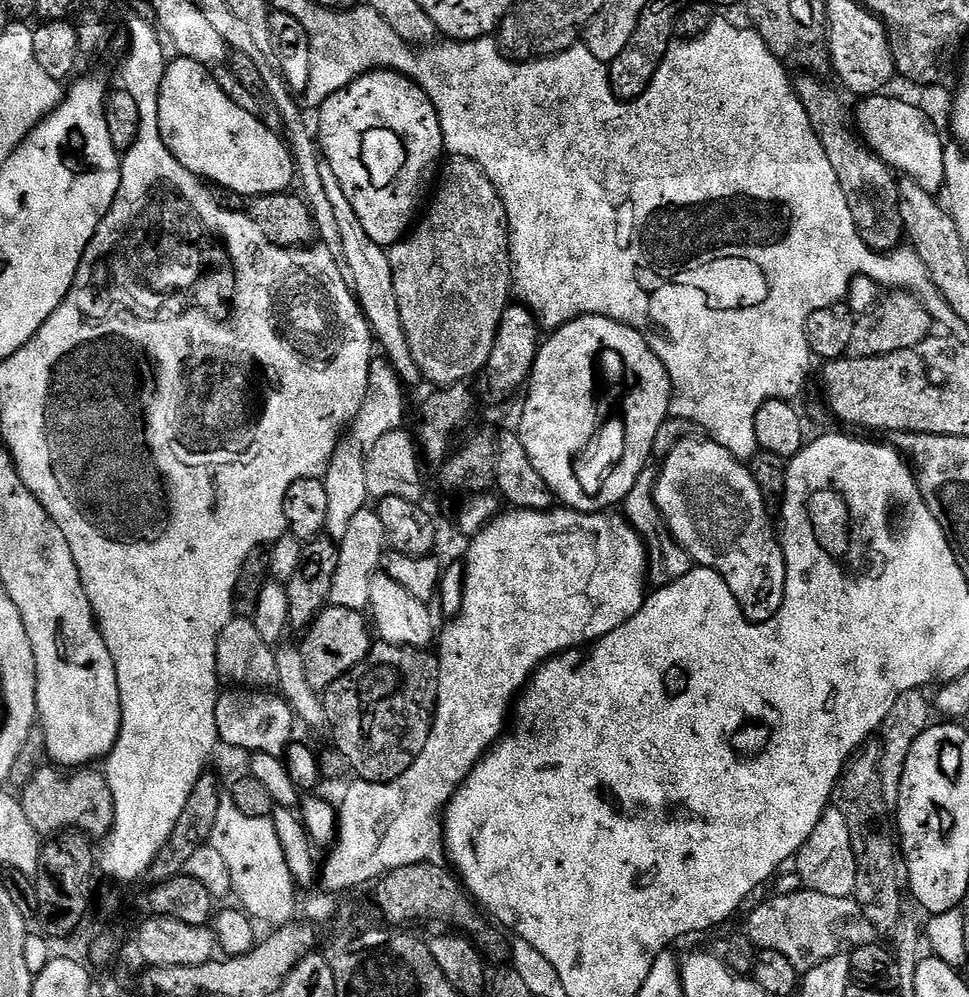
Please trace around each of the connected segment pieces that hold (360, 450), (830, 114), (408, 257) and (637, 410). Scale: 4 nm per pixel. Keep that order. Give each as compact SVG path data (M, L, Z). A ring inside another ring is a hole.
M384 356L373 357L366 397L363 398L362 407L358 410L358 414L352 420L344 436L336 444L334 454L331 456L331 461L322 477L326 486L326 499L329 502L326 532L337 542L344 538L345 533L355 523L354 518L370 500L364 475L366 452L371 450L376 441L384 434L399 429L403 425L404 400L402 390L404 390L402 381L389 360Z
M810 76L797 77L794 82L796 96L800 98L807 112L811 129L822 146L831 170L838 177L852 225L868 249L881 253L893 250L904 236L899 206L899 183L895 173L864 145L850 127L841 98L816 80L819 79Z
M455 157L448 162L443 165L440 189L424 221L422 216L410 234L387 249L402 326L421 377L432 386L468 382L479 377L490 358L500 319L510 304L508 230L499 196L475 160Z
M580 316L571 320L563 328L555 329L548 341L539 345L536 364L532 368L531 379L526 385L528 397L519 412L524 415L524 432L532 436L532 452L536 452L536 444L540 444L540 432L544 432L544 444L548 444L548 452L556 452L556 456L568 458L570 464L575 460L584 460L590 448L598 448L600 439L611 428L624 427L624 437L618 443L616 462L608 466L600 478L594 492L587 492L592 501L592 512L600 512L596 504L603 504L606 510L614 504L619 505L634 484L644 468L649 467L653 459L652 447L657 437L659 427L669 419L672 405L672 383L666 374L666 366L654 354L649 337L638 328L618 322L612 316ZM608 352L616 354L620 374L610 378L604 366Z

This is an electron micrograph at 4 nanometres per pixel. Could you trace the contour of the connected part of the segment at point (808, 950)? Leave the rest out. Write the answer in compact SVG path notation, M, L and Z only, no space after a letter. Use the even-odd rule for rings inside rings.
M811 890L776 894L773 900L760 904L748 920L748 944L753 949L774 950L784 954L796 971L805 974L825 960L845 950L869 943L874 928L859 905L847 896L834 898Z

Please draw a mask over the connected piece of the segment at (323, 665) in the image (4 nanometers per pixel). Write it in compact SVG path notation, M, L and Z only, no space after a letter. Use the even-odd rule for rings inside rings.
M328 606L320 611L316 615L316 619L308 625L306 629L308 637L301 643L299 642L298 649L305 666L306 680L315 689L327 688L340 677L341 670L347 669L353 664L359 664L372 649L374 636L366 620L366 625L364 625L362 617L364 616L359 611ZM348 628L356 628L356 632L351 632Z

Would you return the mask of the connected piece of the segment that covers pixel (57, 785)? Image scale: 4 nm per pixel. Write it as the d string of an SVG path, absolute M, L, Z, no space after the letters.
M85 766L65 774L55 767L47 767L38 769L33 774L32 781L24 788L22 803L26 810L26 818L30 818L30 826L34 826L34 830L41 837L46 836L44 838L69 830L84 833L89 838L107 837L112 831L112 823L116 815L108 777L103 771Z

